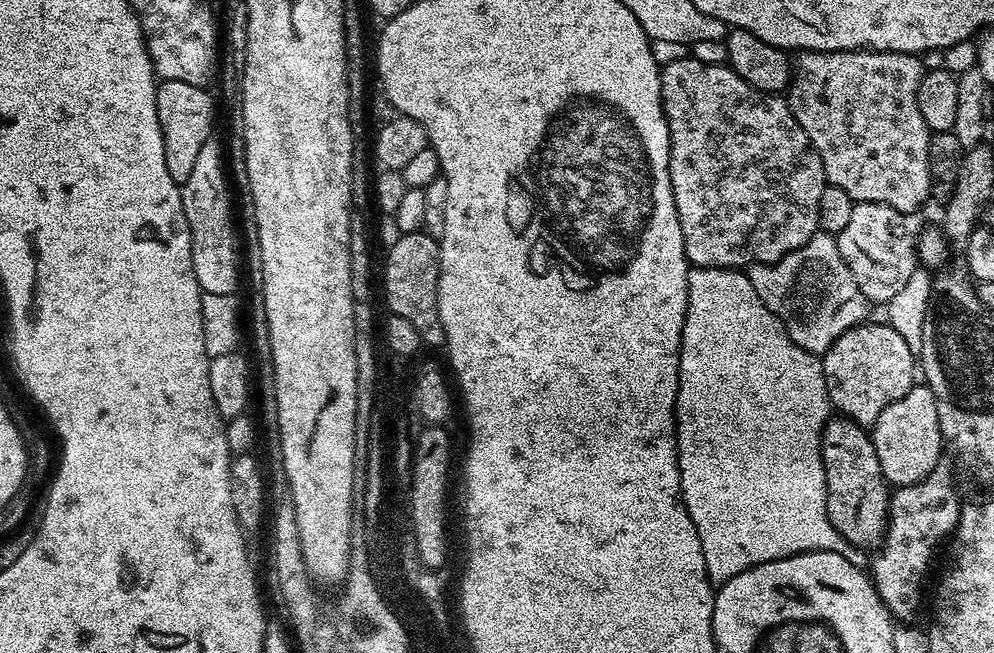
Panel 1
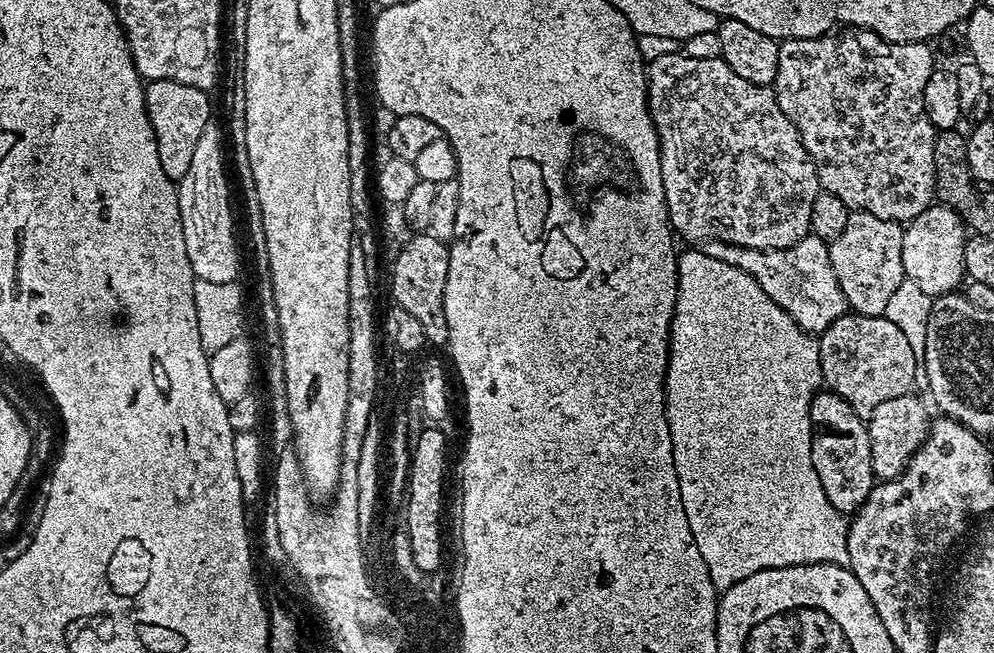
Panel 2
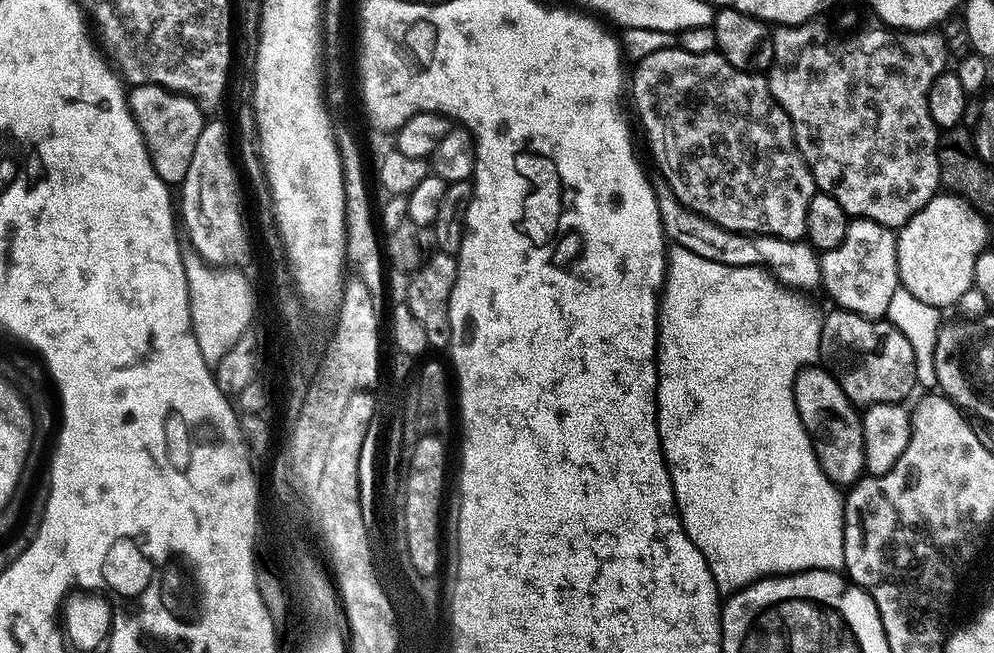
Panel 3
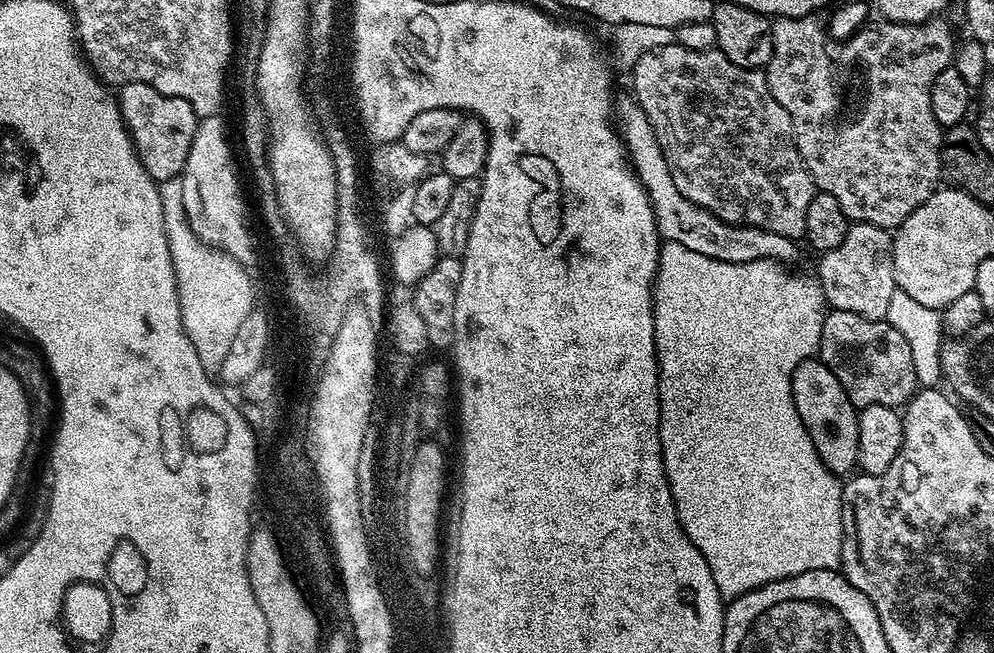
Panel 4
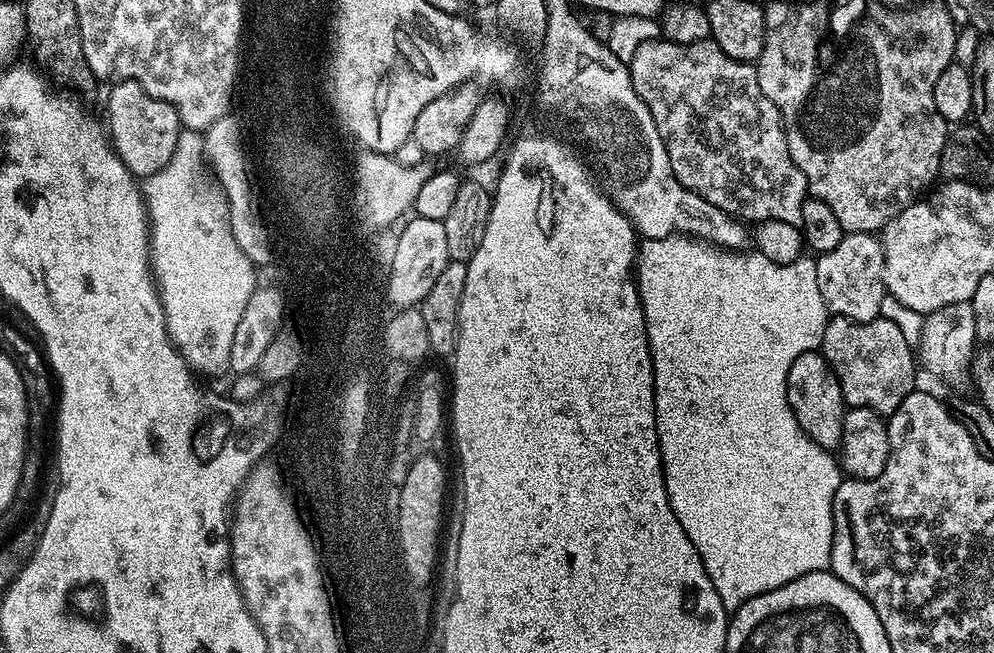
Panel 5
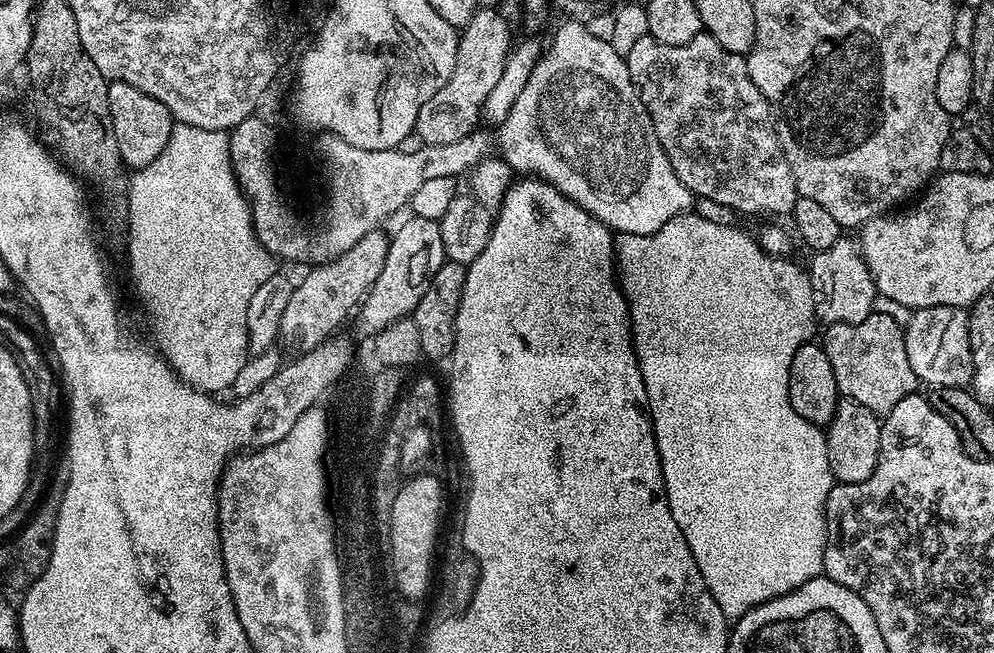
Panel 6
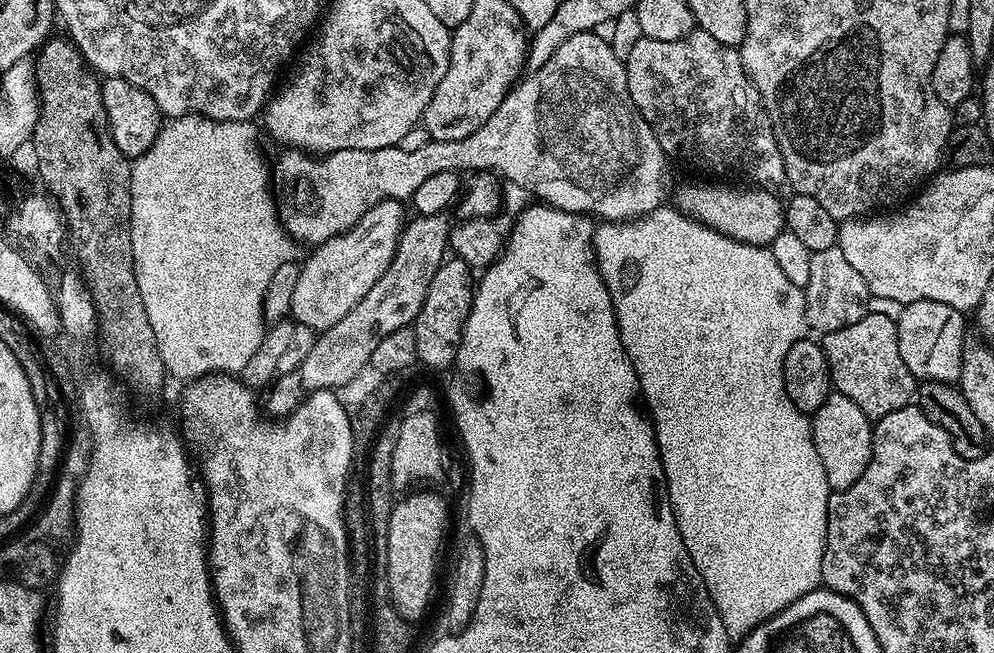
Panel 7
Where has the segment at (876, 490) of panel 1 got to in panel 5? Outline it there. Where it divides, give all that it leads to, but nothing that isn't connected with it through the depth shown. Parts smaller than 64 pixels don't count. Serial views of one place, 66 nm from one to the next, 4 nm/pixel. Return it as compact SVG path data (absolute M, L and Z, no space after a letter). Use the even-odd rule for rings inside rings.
M819 351L798 354L798 358L794 358L794 366L790 366L790 374L786 378L786 394L794 410L794 418L798 418L808 437L823 448L839 449L846 411L844 395L842 386L838 386L838 378Z

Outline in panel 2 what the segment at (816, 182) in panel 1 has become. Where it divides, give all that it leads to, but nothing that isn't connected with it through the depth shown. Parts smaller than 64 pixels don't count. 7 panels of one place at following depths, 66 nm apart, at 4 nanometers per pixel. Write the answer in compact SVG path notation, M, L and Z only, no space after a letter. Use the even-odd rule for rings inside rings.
M683 51L665 54L654 58L647 65L648 70L648 113L656 127L660 139L660 161L662 162L662 190L668 207L668 222L672 225L677 237L685 236L688 240L721 240L743 248L789 248L794 246L803 236L810 232L810 209L814 206L814 198L822 191L820 179L816 173L814 162L800 140L798 130L786 114L782 114L782 106L778 106L778 98L771 87L746 82L746 78L734 74L730 66L719 56L714 58L690 58Z

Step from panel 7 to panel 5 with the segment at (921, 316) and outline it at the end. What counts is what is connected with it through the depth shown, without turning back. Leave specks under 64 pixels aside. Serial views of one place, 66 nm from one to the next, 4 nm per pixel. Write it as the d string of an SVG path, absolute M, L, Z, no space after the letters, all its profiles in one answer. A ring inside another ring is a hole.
M967 300L942 306L923 317L924 325L918 343L918 360L932 376L945 380L952 388L969 387L972 380L972 361L978 348L974 310Z

